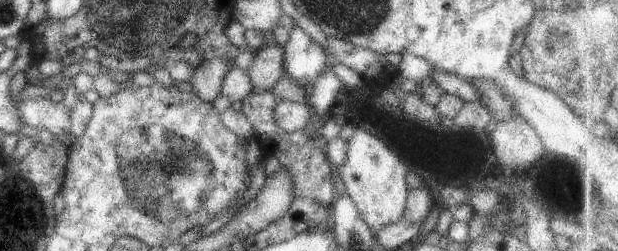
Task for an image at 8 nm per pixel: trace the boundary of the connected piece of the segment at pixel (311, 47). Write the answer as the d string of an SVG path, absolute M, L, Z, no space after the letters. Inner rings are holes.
M295 23L291 25L289 40L284 46L283 75L306 90L325 71L325 63L327 57L321 45Z

